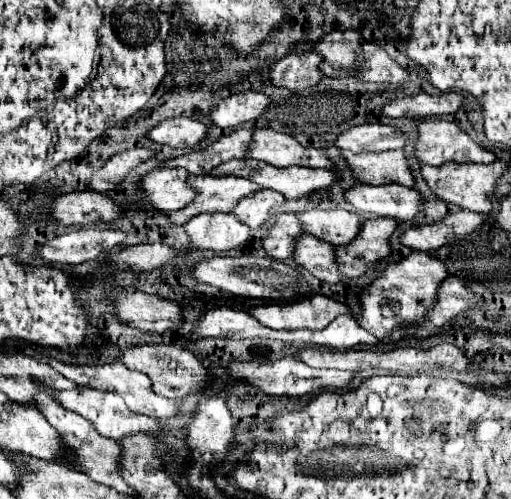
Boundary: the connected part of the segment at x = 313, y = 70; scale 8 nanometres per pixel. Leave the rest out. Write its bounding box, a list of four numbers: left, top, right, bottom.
[271,52,323,92]

